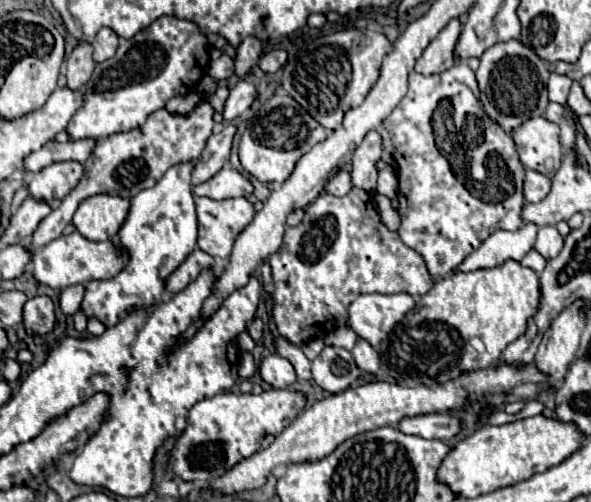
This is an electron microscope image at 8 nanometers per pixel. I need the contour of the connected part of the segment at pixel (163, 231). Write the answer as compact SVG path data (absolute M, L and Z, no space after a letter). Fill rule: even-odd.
M196 161L172 165L152 189L140 191L132 199L130 213L118 233L118 245L128 251L130 261L114 279L108 279L106 283L90 281L86 285L86 293L84 293L84 301L82 301L82 309L84 309L86 317L96 317L106 327L110 327L112 323L120 321L120 315L124 315L124 311L128 311L132 307L150 307L150 305L156 305L162 301L166 277L196 249L196 209L194 209L194 199L190 195L190 175L192 175L194 165L196 165Z

